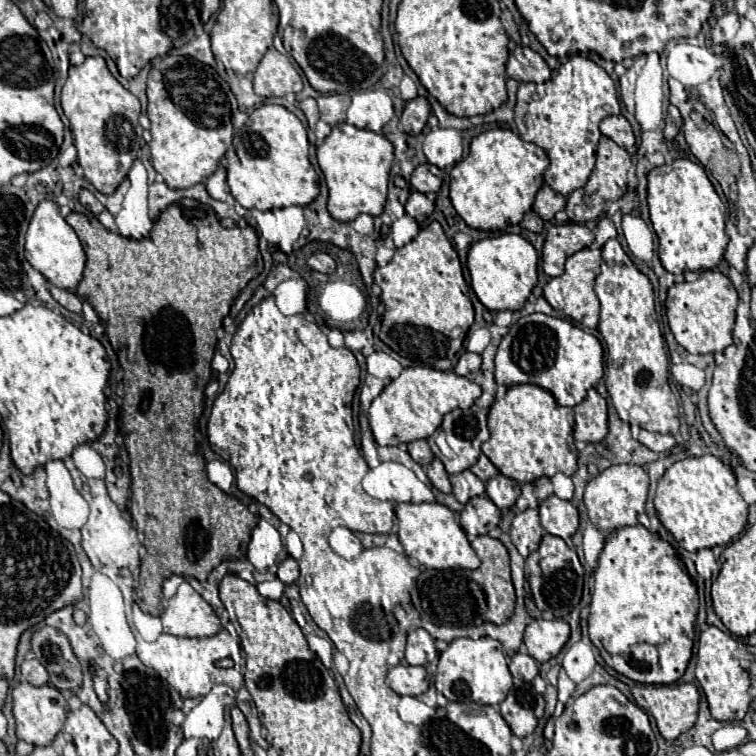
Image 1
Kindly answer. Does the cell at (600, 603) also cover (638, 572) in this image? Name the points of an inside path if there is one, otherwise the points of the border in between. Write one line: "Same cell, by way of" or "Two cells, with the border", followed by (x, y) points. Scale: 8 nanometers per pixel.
Same cell, by way of (623, 596)

